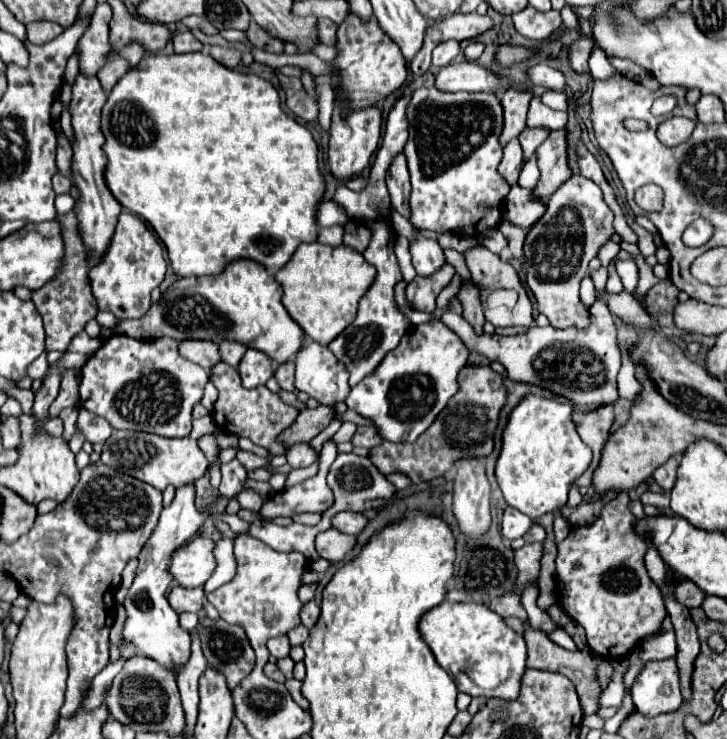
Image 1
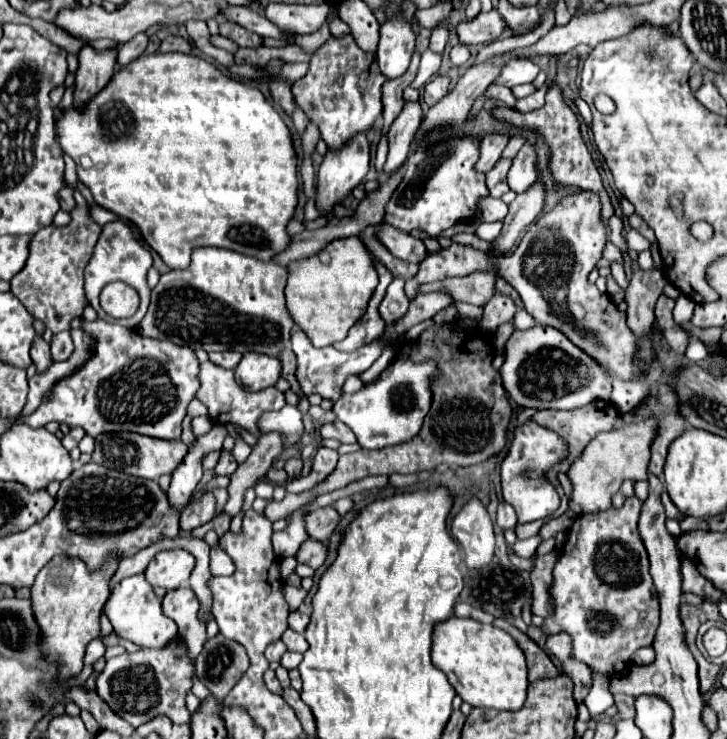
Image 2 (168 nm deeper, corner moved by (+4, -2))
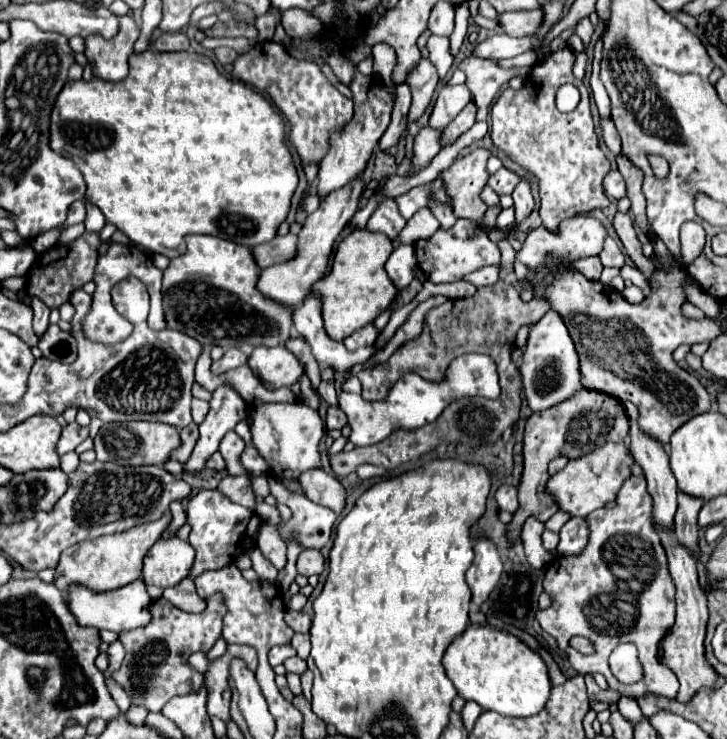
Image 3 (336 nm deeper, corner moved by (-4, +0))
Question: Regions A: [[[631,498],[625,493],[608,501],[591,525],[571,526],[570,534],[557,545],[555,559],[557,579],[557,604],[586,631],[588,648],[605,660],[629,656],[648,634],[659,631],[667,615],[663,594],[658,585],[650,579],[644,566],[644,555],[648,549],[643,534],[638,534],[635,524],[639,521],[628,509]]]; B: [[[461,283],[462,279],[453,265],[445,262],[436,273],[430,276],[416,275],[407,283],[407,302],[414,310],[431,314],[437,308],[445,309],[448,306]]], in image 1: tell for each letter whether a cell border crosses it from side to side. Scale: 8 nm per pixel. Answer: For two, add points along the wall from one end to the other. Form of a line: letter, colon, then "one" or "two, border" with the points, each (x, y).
A: one
B: two, border (456, 272), (437, 294), (435, 298), (437, 307)

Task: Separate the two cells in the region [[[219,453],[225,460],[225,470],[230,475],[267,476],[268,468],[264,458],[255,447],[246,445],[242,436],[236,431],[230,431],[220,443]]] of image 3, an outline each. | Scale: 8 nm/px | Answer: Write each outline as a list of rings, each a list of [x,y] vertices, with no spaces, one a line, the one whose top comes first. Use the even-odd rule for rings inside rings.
[[[230,431],[220,443],[219,453],[225,460],[225,470],[230,475],[249,475],[249,472],[240,464],[240,455],[246,448],[246,442],[243,441],[242,436],[238,435],[236,431]]]
[[[251,444],[250,446],[246,446],[242,455],[240,455],[240,464],[249,472],[251,477],[260,475],[268,477],[266,461],[264,461],[264,458],[259,455],[255,447]]]

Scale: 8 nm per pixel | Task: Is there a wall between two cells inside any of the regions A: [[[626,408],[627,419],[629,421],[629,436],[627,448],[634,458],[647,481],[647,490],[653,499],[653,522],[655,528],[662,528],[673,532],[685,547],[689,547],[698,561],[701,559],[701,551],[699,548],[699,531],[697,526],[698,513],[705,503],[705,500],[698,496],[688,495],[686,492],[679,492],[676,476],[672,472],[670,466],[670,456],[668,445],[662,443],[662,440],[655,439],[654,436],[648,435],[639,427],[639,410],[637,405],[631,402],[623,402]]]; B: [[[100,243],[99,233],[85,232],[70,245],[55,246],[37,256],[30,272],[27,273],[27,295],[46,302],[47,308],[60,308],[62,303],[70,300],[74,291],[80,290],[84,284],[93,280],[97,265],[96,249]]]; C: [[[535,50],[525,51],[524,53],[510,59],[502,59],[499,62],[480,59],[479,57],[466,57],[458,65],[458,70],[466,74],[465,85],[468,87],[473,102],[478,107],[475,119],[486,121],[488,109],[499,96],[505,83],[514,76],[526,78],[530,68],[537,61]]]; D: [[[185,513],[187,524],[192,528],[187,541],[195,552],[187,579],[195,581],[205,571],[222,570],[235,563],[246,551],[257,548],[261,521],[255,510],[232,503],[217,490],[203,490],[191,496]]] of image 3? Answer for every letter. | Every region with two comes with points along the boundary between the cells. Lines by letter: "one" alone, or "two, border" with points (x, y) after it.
A: two, border (679, 492), (676, 495), (673, 531)
B: one
C: two, border (498, 62), (502, 67), (527, 66), (529, 68)
D: one

